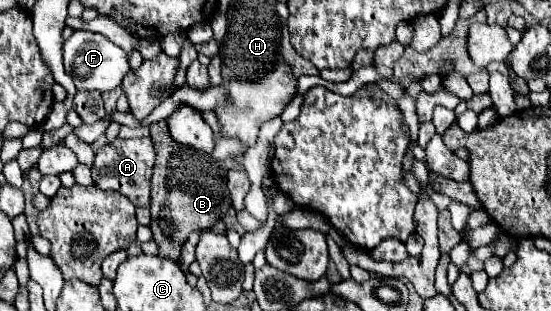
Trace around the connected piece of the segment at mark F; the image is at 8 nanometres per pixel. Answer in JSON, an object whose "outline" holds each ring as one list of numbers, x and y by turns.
{"outline":[[74,31,72,37,64,43,64,69,72,77,76,89,110,91,122,83,122,79,130,71,130,63,128,53,104,35,90,31]]}

